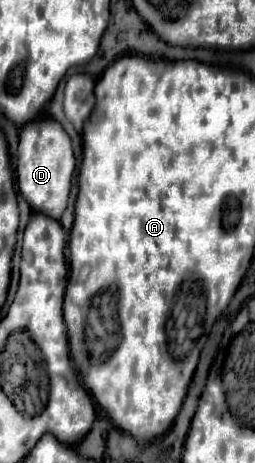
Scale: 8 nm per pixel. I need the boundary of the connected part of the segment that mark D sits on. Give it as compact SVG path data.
M42 118L22 128L16 158L16 180L20 194L34 212L46 214L58 222L62 220L62 214L68 206L74 168L76 160L70 138L58 122L54 122L52 118Z

